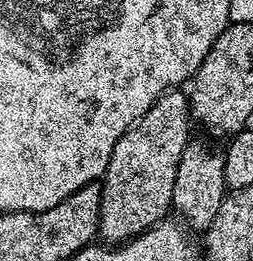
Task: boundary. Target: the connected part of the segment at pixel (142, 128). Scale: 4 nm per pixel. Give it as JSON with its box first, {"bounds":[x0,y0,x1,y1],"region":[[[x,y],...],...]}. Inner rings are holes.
{"bounds":[97,90,191,245],"region":[[[184,90],[163,93],[143,117],[115,145],[111,161],[100,180],[101,216],[97,226],[100,238],[109,245],[128,243],[170,214],[175,193],[175,173],[179,173],[179,157],[191,142],[189,97]]]}

